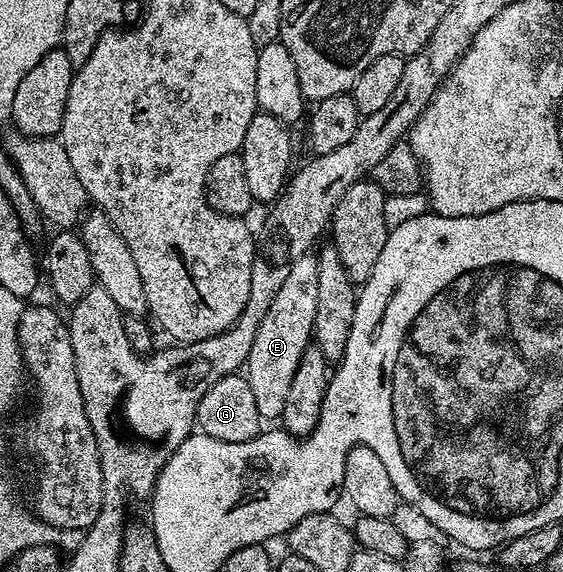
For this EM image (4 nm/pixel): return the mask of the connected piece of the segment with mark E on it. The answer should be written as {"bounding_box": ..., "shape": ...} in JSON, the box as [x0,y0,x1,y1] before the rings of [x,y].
{"bounding_box":[246,253,318,420],"shape":[[[309,253],[298,257],[290,265],[290,273],[281,291],[274,297],[258,333],[254,333],[254,346],[246,364],[246,378],[258,404],[261,420],[279,420],[282,409],[286,409],[286,395],[290,393],[290,383],[298,370],[302,353],[313,342],[314,313],[318,313],[318,261],[316,255]]]}

